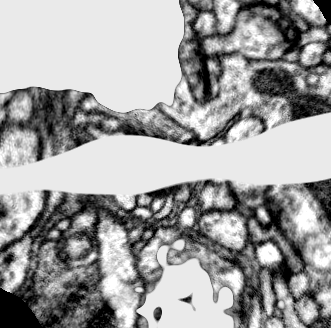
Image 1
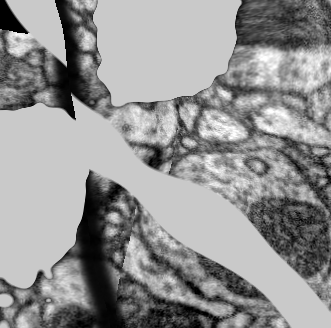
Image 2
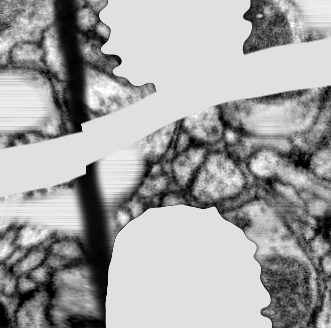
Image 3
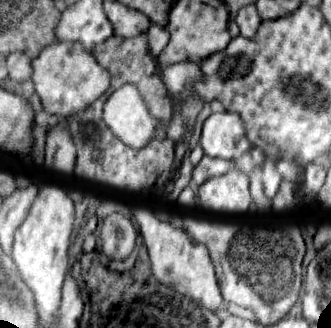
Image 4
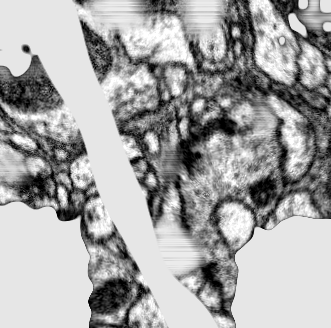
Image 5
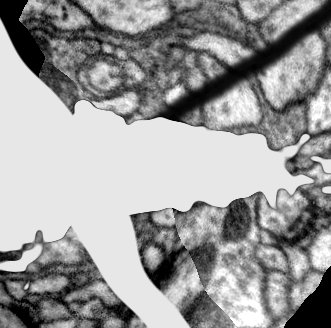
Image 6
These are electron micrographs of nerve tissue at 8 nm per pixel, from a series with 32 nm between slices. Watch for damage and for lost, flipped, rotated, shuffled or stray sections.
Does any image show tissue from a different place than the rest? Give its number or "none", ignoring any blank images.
none

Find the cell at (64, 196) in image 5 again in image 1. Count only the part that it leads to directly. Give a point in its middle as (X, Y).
(271, 256)

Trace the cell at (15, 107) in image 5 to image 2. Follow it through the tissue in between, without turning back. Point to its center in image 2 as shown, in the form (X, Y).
(278, 218)

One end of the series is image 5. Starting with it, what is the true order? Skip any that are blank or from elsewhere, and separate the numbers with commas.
5, 4, 6, 1, 3, 2

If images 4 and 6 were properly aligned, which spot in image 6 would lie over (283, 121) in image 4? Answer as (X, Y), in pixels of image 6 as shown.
(188, 283)

